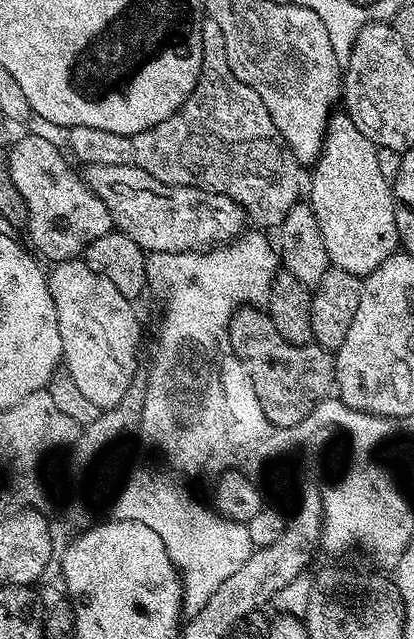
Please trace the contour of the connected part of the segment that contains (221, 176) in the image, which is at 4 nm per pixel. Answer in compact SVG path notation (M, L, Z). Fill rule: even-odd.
M203 19L200 46L200 78L188 99L164 122L131 136L76 126L70 129L69 155L83 165L136 166L160 182L219 192L235 200L259 229L277 229L288 218L288 210L303 199L304 166L276 130L260 94L232 74L224 34L215 20Z

